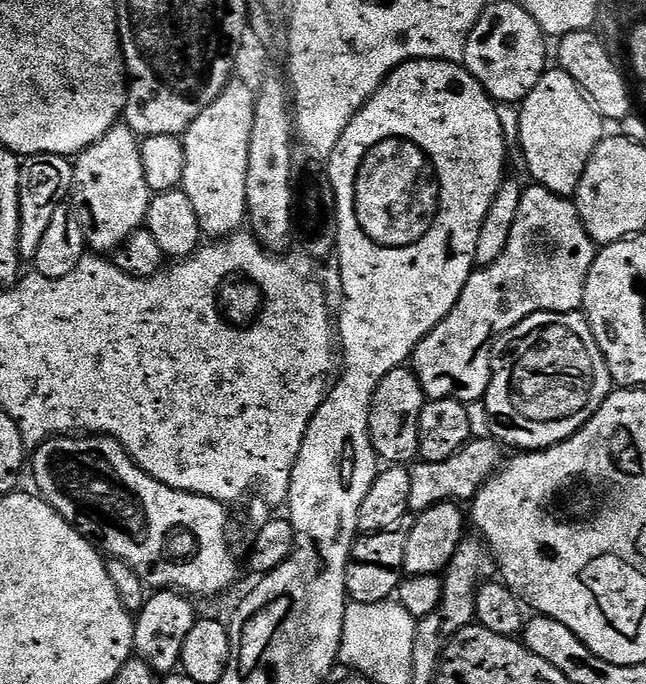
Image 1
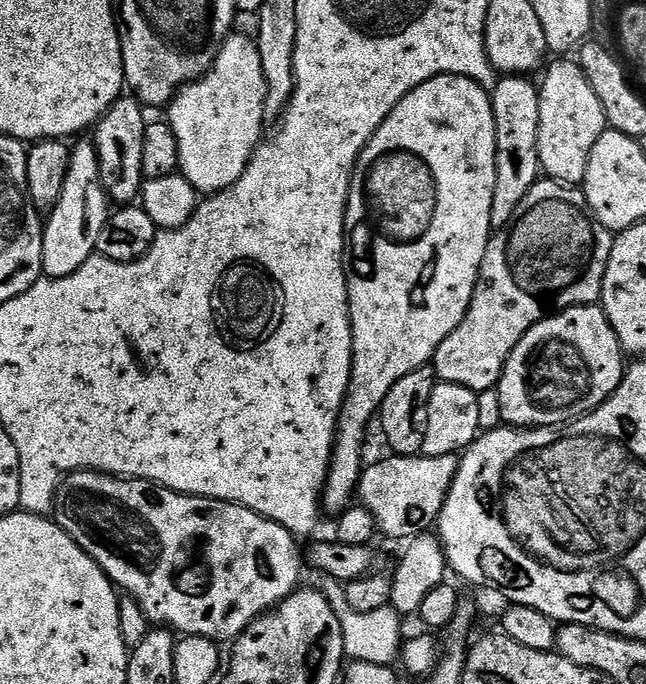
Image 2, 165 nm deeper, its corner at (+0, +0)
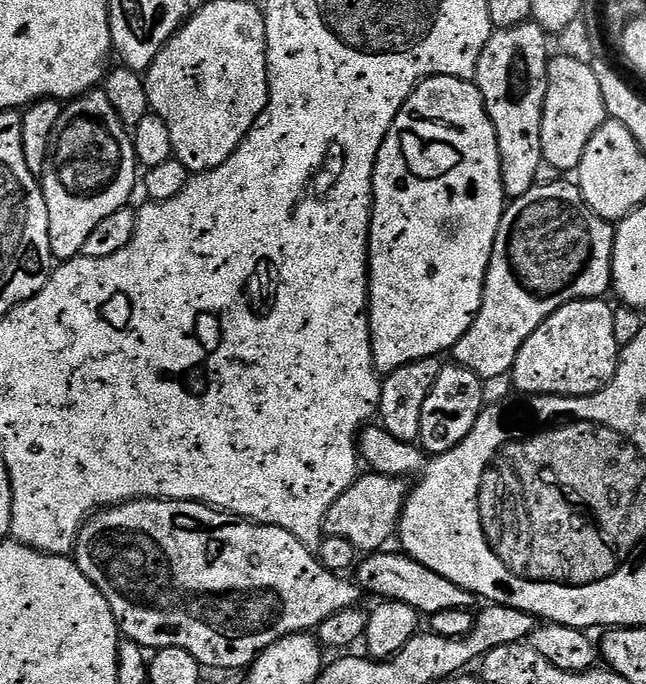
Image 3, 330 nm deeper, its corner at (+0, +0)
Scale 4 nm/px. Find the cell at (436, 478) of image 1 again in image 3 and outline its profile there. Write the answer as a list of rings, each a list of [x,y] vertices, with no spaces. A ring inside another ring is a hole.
[[[369,471],[367,475],[357,475],[346,494],[342,494],[342,498],[330,506],[324,519],[327,535],[346,538],[360,554],[381,551],[387,545],[384,543],[397,535],[400,515],[404,512],[404,503],[408,501],[410,491],[407,479],[374,471]]]

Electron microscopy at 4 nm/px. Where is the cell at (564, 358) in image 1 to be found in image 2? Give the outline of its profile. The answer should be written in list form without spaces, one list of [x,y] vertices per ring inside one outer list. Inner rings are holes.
[[[586,304],[579,308],[566,308],[535,324],[522,342],[514,346],[498,385],[502,421],[517,428],[555,429],[567,425],[607,402],[618,390],[625,371],[624,347],[618,342],[603,307]]]

